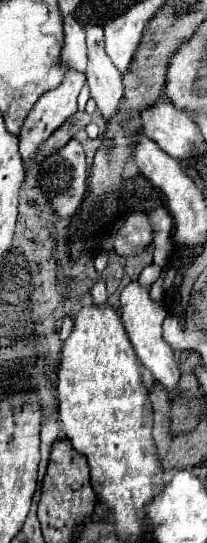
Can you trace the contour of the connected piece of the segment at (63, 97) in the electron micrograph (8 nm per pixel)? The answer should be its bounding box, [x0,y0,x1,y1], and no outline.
[18,70,86,164]

